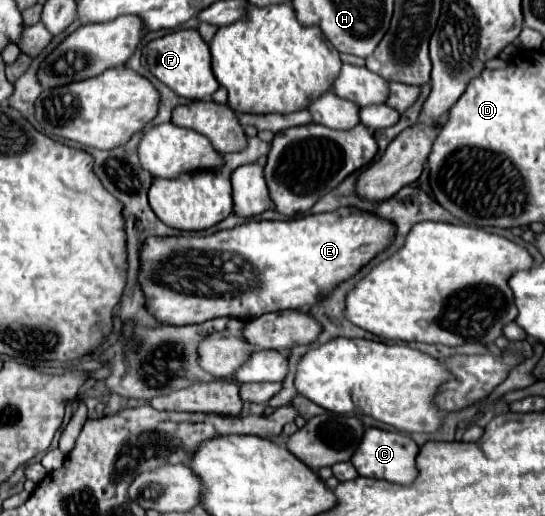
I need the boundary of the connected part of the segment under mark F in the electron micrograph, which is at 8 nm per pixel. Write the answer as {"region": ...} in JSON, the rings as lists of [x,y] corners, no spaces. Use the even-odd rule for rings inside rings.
{"region":[[[176,30],[162,38],[156,38],[148,42],[142,48],[142,64],[148,68],[160,82],[164,82],[170,90],[174,90],[182,98],[190,100],[202,100],[206,96],[212,96],[218,90],[218,80],[212,74],[210,68],[210,48],[198,34],[198,30]]]}

